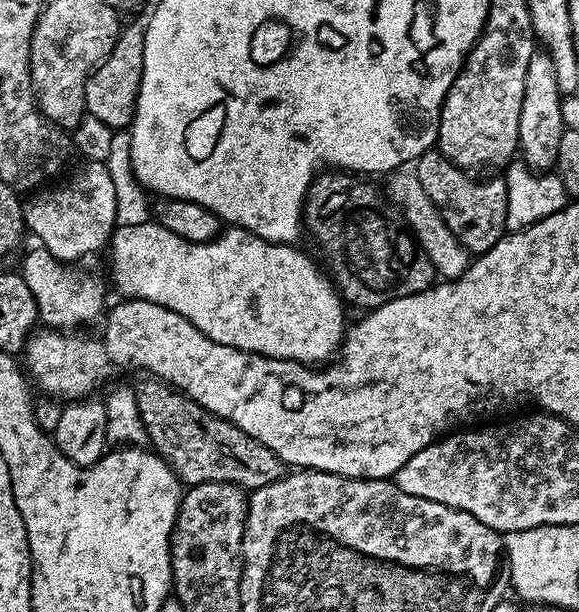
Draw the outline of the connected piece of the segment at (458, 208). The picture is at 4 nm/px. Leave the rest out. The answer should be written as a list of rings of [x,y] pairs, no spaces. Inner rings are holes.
[[[435,148],[427,149],[414,162],[414,172],[422,191],[430,195],[430,203],[438,207],[446,227],[455,235],[458,243],[468,250],[469,254],[479,255],[490,251],[494,243],[504,236],[508,229],[506,223],[506,203],[508,188],[504,177],[492,175],[489,181],[475,181],[471,172],[458,168],[452,161],[444,158]]]

